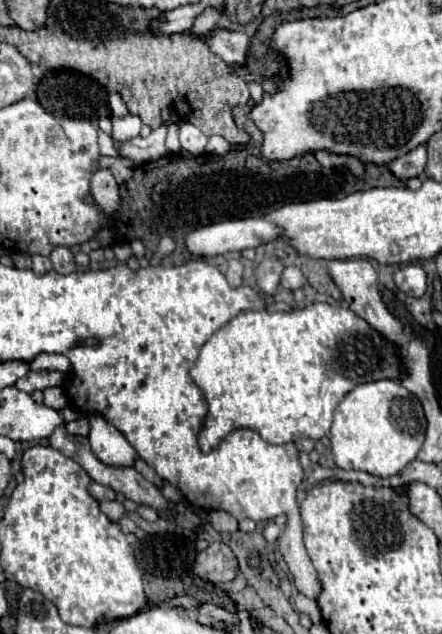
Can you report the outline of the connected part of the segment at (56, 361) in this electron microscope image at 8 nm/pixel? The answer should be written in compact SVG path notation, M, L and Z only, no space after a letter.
M40 354L28 366L32 372L42 372L42 370L66 372L66 370L70 370L70 362L64 354Z

